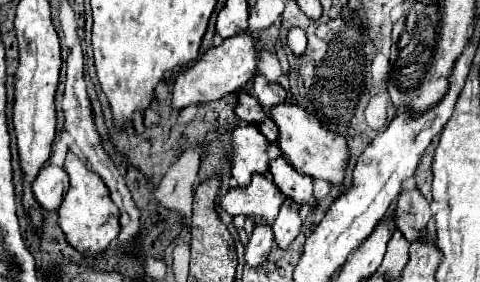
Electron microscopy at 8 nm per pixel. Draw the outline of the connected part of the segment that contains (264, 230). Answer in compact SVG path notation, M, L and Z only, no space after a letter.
M257 220L255 222L255 228L253 228L253 234L245 246L245 260L249 266L259 266L267 260L267 254L269 250L273 248L273 234L271 234L271 228L267 222L263 220Z

